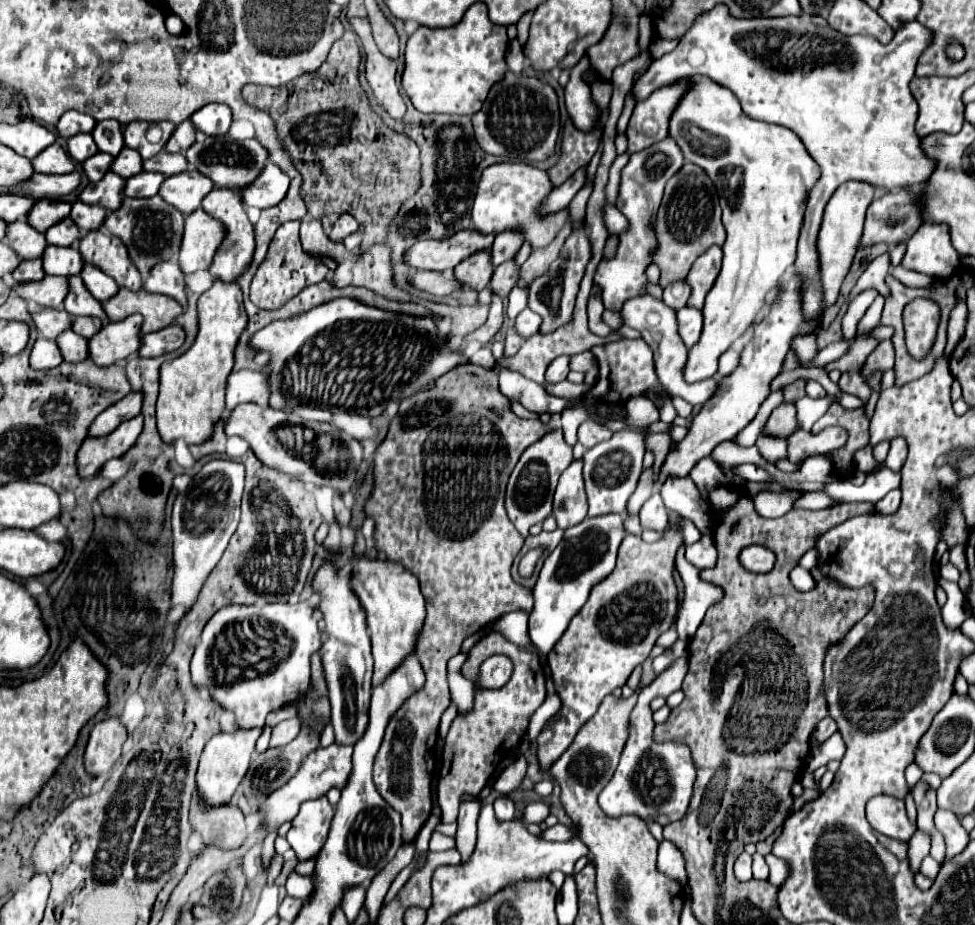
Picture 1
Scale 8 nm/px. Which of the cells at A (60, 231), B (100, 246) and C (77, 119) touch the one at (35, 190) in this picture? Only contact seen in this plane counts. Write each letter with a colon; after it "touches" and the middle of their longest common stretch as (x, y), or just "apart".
A: apart
B: apart
C: apart

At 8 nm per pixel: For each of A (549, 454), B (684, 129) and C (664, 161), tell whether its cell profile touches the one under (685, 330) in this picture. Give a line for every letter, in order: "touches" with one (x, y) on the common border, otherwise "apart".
A: apart
B: touches (701, 329)
C: apart

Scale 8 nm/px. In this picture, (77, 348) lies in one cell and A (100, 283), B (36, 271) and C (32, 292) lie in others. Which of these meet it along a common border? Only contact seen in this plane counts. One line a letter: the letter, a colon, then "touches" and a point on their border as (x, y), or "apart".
A: apart
B: apart
C: apart

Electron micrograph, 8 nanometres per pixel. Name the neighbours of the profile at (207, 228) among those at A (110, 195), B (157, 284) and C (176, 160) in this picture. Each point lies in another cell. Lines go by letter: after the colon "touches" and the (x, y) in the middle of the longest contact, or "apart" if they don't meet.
A: apart
B: touches (179, 266)
C: apart

